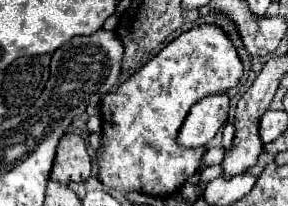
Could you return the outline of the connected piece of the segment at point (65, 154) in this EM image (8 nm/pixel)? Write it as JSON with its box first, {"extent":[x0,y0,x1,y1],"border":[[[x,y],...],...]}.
{"extent":[51,132,91,186],"border":[[[67,132],[57,146],[51,180],[67,186],[73,182],[83,182],[89,176],[91,176],[91,156],[87,152],[87,144],[79,134]]]}

